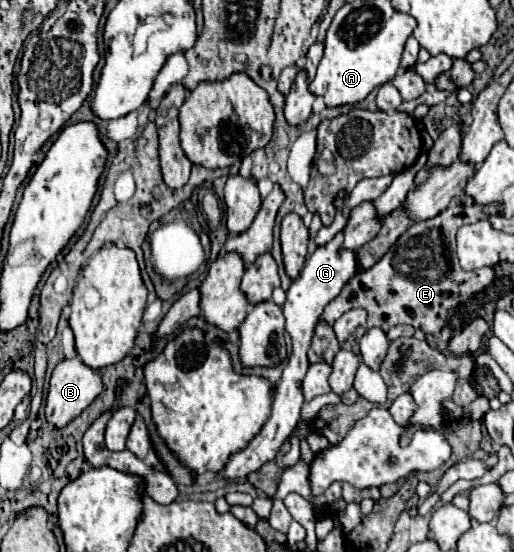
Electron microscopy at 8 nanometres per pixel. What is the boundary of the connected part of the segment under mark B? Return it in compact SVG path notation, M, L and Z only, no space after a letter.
M65 358L61 360L49 380L49 394L47 394L47 402L45 402L45 414L47 420L55 426L55 428L63 428L67 426L75 416L79 416L99 394L103 392L103 382L97 370L91 370L89 366L83 364L81 358Z

